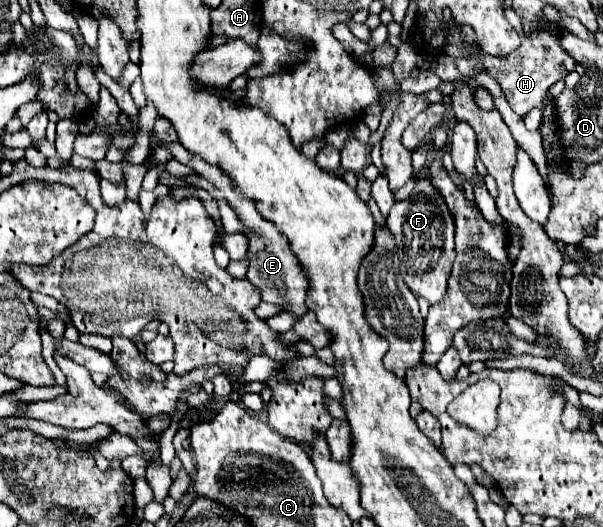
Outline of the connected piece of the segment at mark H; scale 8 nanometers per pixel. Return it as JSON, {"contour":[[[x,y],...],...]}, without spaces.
{"contour":[[[548,23],[542,33],[532,33],[530,39],[524,39],[516,51],[512,51],[510,55],[506,55],[502,59],[484,57],[482,65],[492,77],[498,79],[498,83],[502,85],[502,93],[506,95],[510,107],[520,117],[524,117],[528,111],[540,107],[548,95],[548,89],[556,81],[562,81],[566,77],[566,73],[570,73],[576,67],[574,59],[570,55],[566,55],[564,49],[558,45],[558,25],[556,23]]]}

